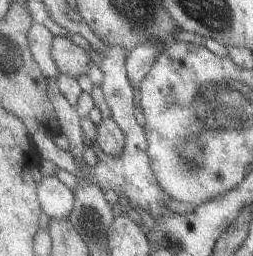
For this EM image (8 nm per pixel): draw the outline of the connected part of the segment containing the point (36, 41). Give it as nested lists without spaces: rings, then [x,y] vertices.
[[[36,23],[29,32],[31,41],[31,51],[41,65],[41,69],[45,72],[47,78],[56,79],[61,75],[58,62],[52,56],[53,42],[56,38],[51,29],[44,24]]]

